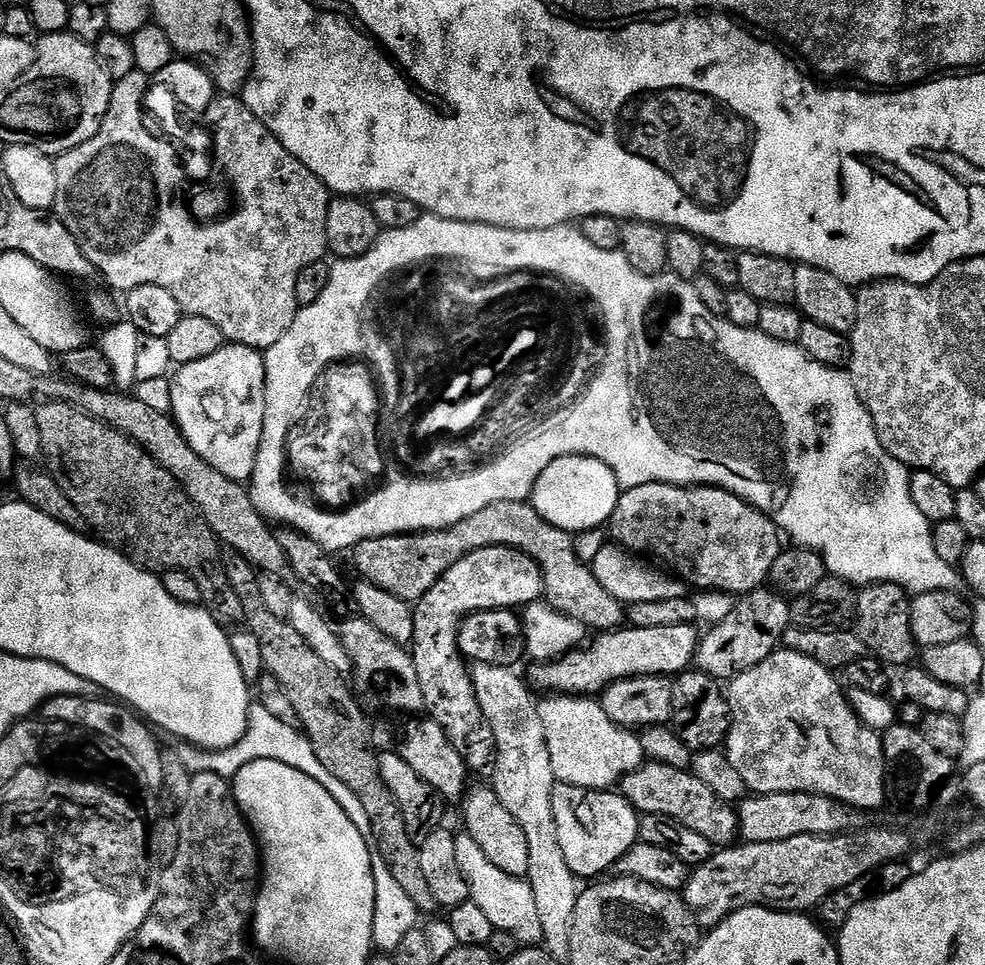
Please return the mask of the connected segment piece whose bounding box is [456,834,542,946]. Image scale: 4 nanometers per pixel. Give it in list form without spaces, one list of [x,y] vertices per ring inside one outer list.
[[[466,834],[456,836],[456,854],[458,866],[468,883],[468,895],[475,904],[490,918],[493,929],[510,934],[517,945],[536,946],[542,941],[542,922],[538,919],[538,905],[534,903],[534,890],[527,879],[505,874],[498,870],[486,854],[482,854],[478,842]]]

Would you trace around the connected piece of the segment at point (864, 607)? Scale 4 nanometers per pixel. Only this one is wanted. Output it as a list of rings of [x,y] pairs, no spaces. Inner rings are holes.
[[[870,584],[859,589],[856,597],[854,631],[865,649],[885,666],[899,670],[917,659],[918,645],[908,625],[910,596],[897,584]]]

